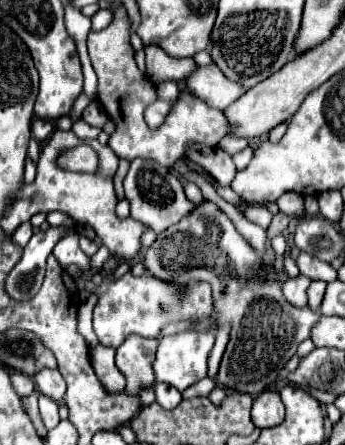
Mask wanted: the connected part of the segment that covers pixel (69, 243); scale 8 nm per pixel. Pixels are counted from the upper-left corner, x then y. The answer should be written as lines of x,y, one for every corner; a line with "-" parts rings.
79,234
67,235
63,237
57,247
53,249
55,259
61,263
61,267
67,267
69,263
77,263
83,271
89,267
89,257
85,257
85,253
79,247

